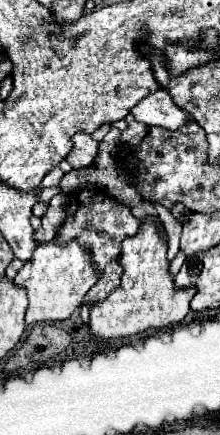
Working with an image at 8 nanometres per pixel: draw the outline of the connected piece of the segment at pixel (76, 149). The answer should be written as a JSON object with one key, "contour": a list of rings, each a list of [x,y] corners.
{"contour":[[[77,134],[73,136],[73,150],[67,156],[67,162],[73,168],[87,168],[91,166],[99,152],[99,142],[95,141],[89,134]]]}

